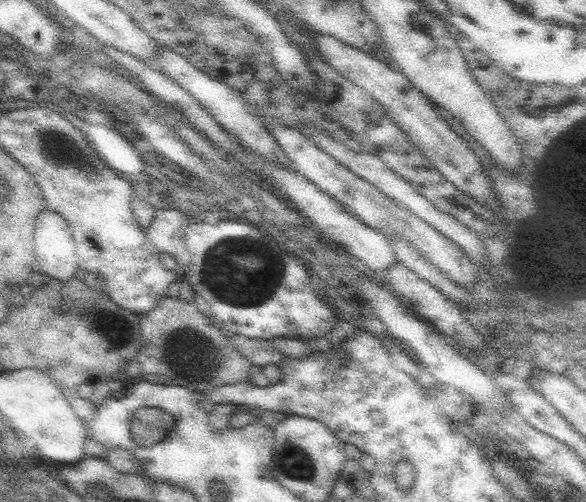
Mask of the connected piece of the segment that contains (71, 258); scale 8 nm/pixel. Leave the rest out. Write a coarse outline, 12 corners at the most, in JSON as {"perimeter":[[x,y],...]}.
{"perimeter":[[41,210],[33,272],[67,282],[79,270],[63,216]]}

